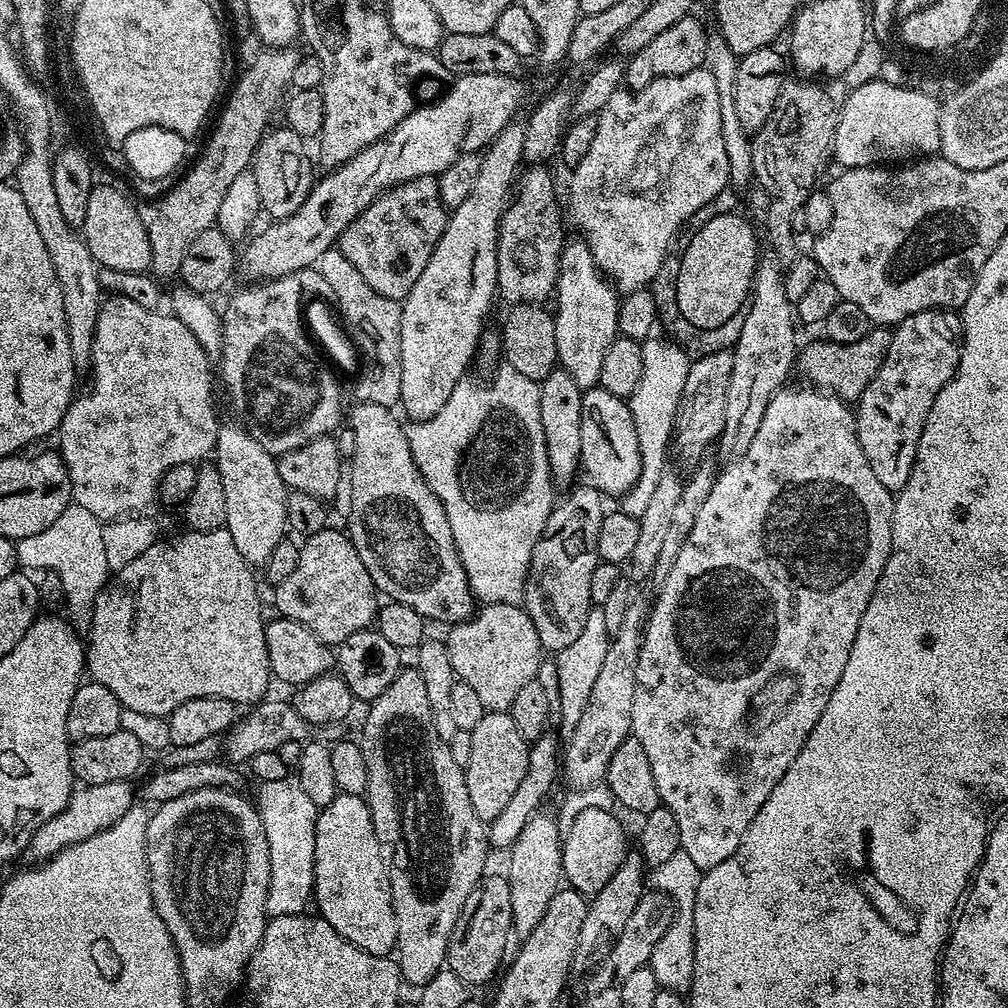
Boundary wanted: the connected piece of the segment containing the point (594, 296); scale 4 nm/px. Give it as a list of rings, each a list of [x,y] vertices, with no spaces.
[[[569,239],[560,253],[560,273],[554,293],[554,338],[559,367],[574,378],[580,389],[595,388],[602,374],[606,350],[616,341],[621,297],[594,262],[583,239]]]

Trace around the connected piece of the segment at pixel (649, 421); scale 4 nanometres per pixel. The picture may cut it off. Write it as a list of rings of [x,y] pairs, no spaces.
[[[649,338],[643,341],[642,382],[638,382],[638,390],[634,390],[630,398],[634,426],[638,430],[642,470],[638,482],[622,497],[622,510],[637,518],[646,510],[658,478],[662,478],[666,471],[667,464],[664,463],[668,460],[668,452],[670,456],[672,433],[676,427],[676,411],[682,398],[682,386],[686,386],[686,374],[690,363],[690,356],[687,356],[678,345],[671,344],[668,340],[656,339]]]

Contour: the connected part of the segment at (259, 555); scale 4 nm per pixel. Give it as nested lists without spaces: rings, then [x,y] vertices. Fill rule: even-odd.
[[[239,423],[219,425],[214,449],[214,463],[218,474],[222,474],[222,486],[226,493],[226,522],[238,554],[250,566],[267,565],[274,546],[285,539],[289,531],[286,518],[286,502],[290,489],[278,474],[277,457],[271,456]]]

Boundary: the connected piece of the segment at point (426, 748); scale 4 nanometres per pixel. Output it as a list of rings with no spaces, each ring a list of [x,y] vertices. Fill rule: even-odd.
[[[414,666],[401,667],[397,672],[394,682],[378,694],[378,698],[367,705],[368,713],[364,716],[364,725],[360,728],[358,743],[362,750],[362,755],[366,757],[366,770],[368,771],[368,791],[366,799],[368,809],[374,822],[374,834],[380,843],[380,853],[384,856],[384,866],[388,869],[388,885],[392,891],[392,905],[396,915],[396,925],[398,926],[398,938],[396,939],[395,959],[400,966],[400,974],[405,985],[413,984],[419,986],[430,982],[434,974],[445,967],[448,958],[448,943],[450,934],[454,930],[454,922],[458,922],[458,914],[462,914],[462,906],[466,906],[466,898],[470,898],[470,890],[479,882],[481,876],[485,875],[484,863],[488,860],[490,845],[485,821],[474,814],[474,806],[470,806],[470,794],[466,790],[466,778],[464,769],[454,762],[448,749],[448,741],[438,738],[438,730],[434,730],[434,718],[430,710],[430,698],[426,694],[426,685],[422,683],[422,674]]]

